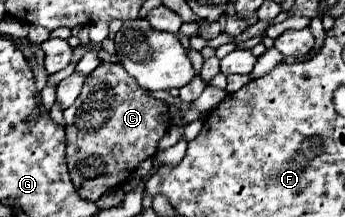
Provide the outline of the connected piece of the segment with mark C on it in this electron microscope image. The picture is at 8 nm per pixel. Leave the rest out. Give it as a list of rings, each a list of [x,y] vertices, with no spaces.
[[[101,63],[85,77],[75,105],[65,109],[67,167],[77,193],[97,201],[105,191],[131,179],[137,165],[157,151],[159,139],[169,129],[169,107],[141,89],[121,63]]]

